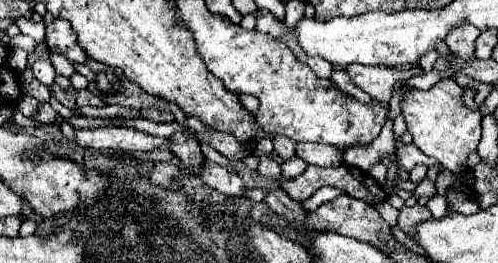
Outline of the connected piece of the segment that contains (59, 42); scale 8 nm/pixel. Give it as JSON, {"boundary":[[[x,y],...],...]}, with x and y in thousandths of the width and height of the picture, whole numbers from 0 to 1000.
{"boundary":[[[112,72],[92,99],[90,160],[100,198],[127,205],[139,236],[175,236],[179,213],[167,190],[155,205],[155,137],[143,91],[129,72]]]}

